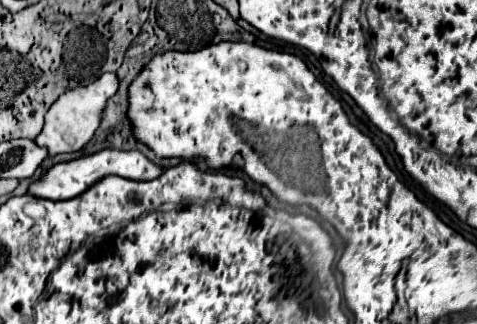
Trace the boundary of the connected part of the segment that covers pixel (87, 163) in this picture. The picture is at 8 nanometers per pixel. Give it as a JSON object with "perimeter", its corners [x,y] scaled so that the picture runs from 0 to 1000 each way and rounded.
{"perimeter":[[[218,460],[218,466],[205,466],[197,478],[176,478],[168,491],[143,497],[143,503],[117,503],[80,559],[63,565],[59,602],[109,614],[109,620],[134,620],[134,614],[164,608],[168,596],[176,596],[180,583],[189,583],[197,565],[205,565],[210,552],[218,552],[226,540],[252,540],[252,546],[277,552],[277,559],[314,559],[314,552],[327,552],[340,528],[344,522],[335,522],[319,497],[310,497],[294,466]]]}

